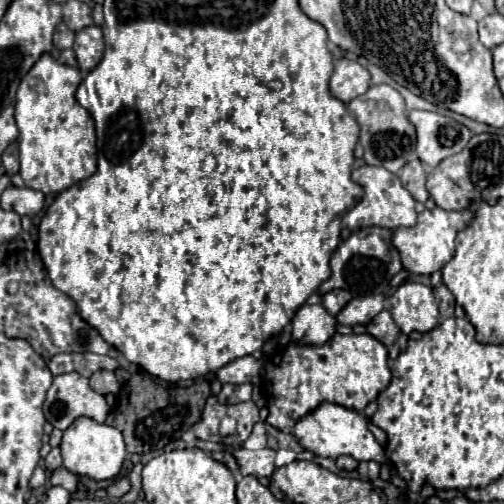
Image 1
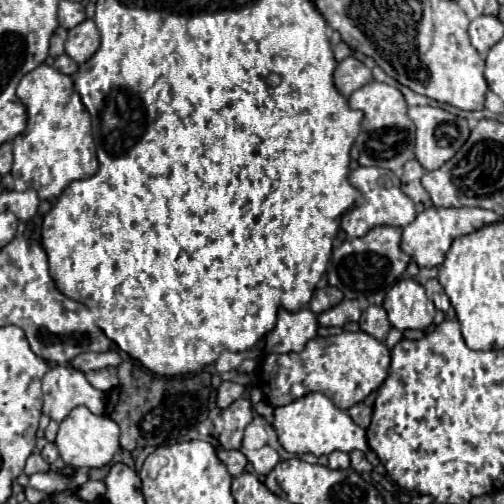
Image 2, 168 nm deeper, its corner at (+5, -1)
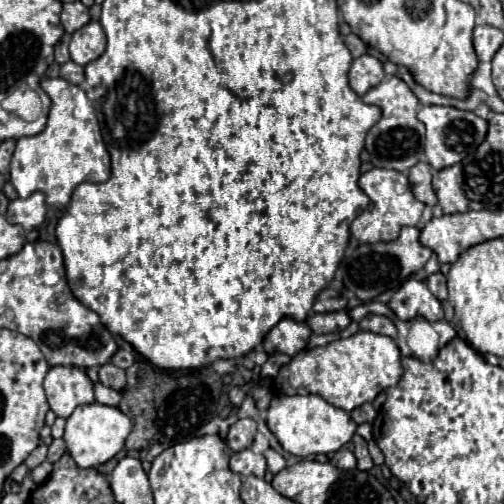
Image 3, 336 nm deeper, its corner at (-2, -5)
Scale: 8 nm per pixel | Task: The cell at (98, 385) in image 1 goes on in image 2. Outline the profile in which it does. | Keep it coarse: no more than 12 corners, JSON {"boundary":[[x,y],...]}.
{"boundary":[[116,368],[88,372],[96,390],[112,390],[118,382]]}

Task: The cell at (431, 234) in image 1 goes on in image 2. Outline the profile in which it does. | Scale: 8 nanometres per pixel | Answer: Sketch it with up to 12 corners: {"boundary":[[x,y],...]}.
{"boundary":[[428,208],[400,248],[434,268],[454,238],[502,220],[484,208]]}

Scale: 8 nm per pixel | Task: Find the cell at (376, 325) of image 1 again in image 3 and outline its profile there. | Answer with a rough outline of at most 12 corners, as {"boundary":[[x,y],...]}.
{"boundary":[[367,314],[359,320],[363,330],[397,336],[387,316]]}

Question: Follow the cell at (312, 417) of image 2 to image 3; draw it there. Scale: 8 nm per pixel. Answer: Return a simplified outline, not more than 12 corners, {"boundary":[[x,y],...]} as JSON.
{"boundary":[[277,394],[267,428],[299,458],[337,452],[357,424],[317,394]]}

